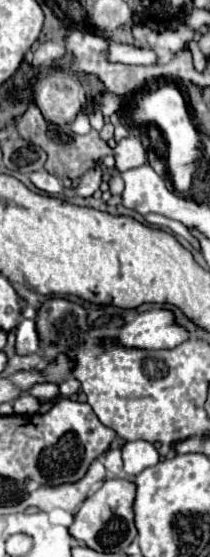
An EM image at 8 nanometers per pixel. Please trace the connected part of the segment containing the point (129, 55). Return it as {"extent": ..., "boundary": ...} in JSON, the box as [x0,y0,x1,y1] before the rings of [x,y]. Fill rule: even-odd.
{"extent":[105,42,157,64],"boundary":[[[111,42],[105,52],[107,62],[111,64],[155,64],[157,54],[151,48],[135,48],[129,44]]]}

